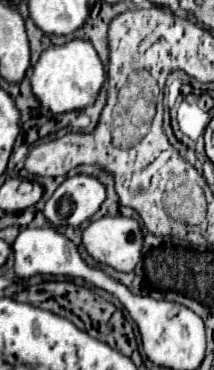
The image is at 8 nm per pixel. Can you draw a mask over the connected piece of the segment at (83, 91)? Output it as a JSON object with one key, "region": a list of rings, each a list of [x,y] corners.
{"region":[[[71,40],[61,46],[51,46],[41,54],[39,62],[33,66],[31,90],[45,110],[53,114],[65,114],[71,110],[79,112],[95,104],[95,98],[103,82],[105,82],[105,70],[91,42]]]}

